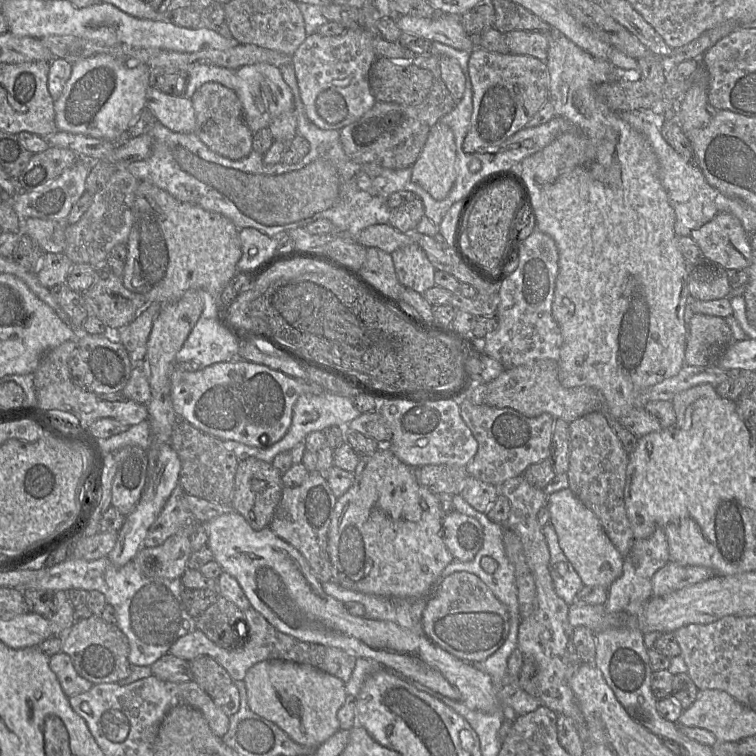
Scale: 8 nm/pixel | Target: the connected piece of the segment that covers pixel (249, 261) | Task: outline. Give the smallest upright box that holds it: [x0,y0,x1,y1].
[237,228,278,272]

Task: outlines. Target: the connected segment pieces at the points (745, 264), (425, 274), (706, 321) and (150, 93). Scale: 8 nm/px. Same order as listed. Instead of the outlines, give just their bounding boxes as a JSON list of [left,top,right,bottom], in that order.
[[691,212,752,270],[391,243,435,294],[685,314,733,366],[146,85,196,133]]

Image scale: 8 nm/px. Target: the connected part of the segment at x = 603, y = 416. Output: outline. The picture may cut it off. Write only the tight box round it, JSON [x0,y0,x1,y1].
[544,413,635,557]

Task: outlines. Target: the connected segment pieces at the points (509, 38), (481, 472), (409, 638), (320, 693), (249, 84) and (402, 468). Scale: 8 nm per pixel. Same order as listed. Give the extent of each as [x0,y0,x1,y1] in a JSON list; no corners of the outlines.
[[505,31,549,62],[459,398,556,486],[200,512,500,712],[243,660,347,747],[235,63,294,134],[328,443,454,597]]

